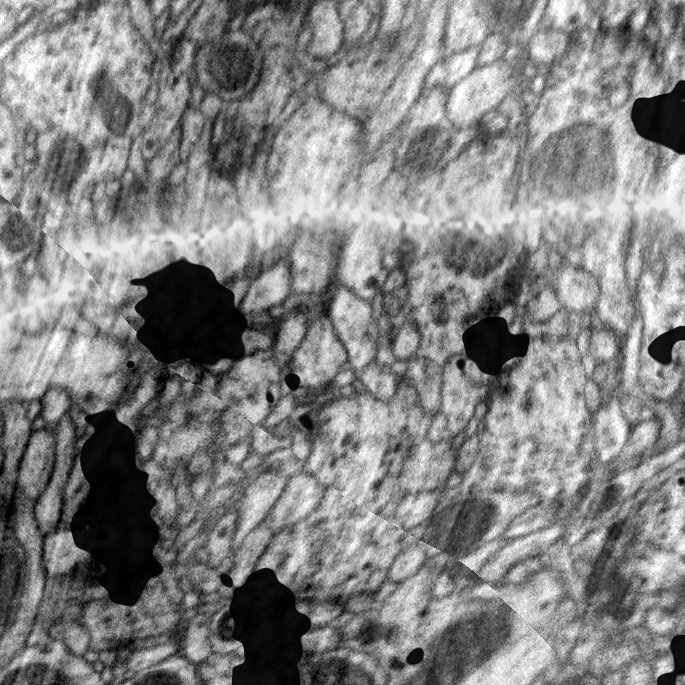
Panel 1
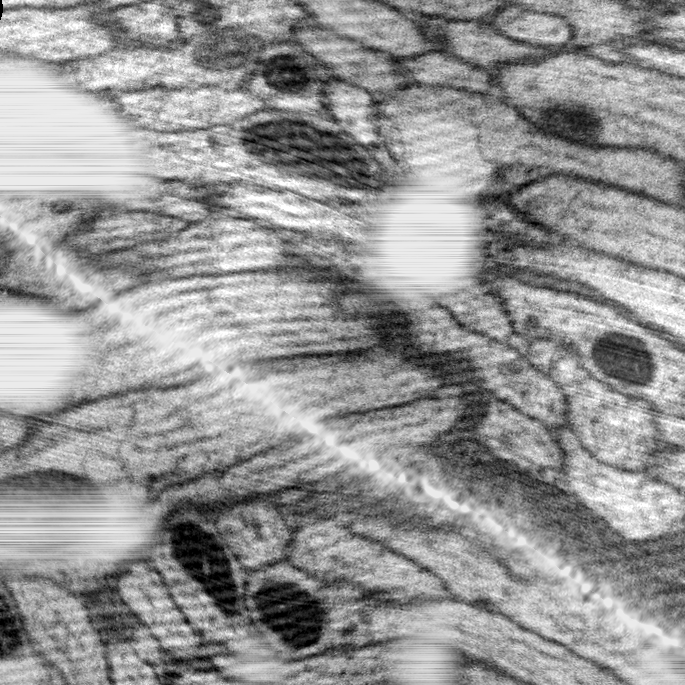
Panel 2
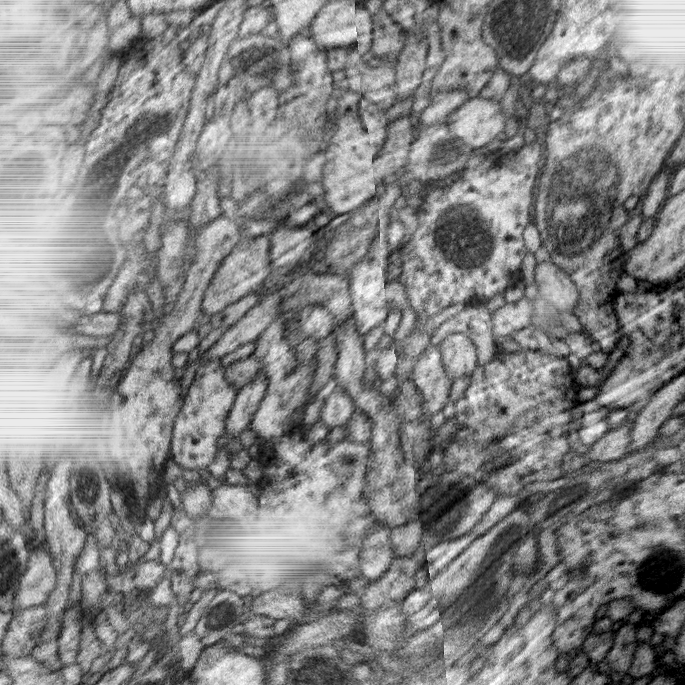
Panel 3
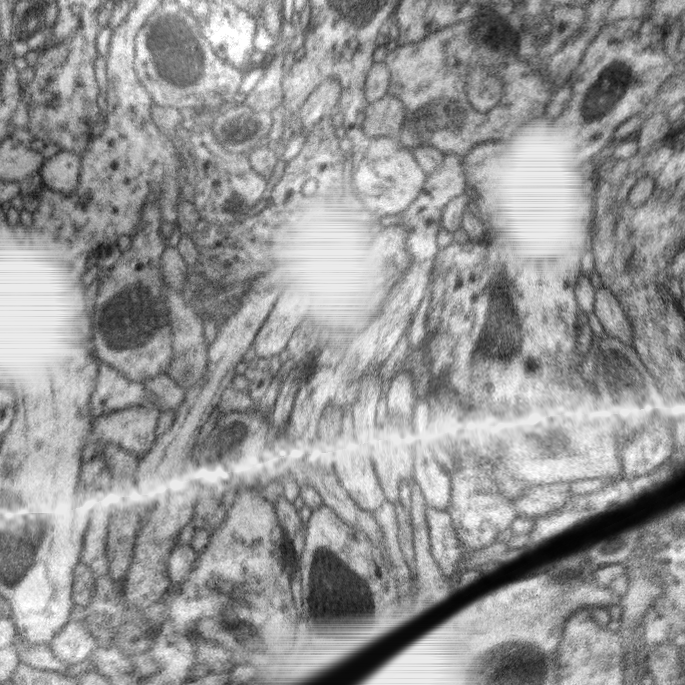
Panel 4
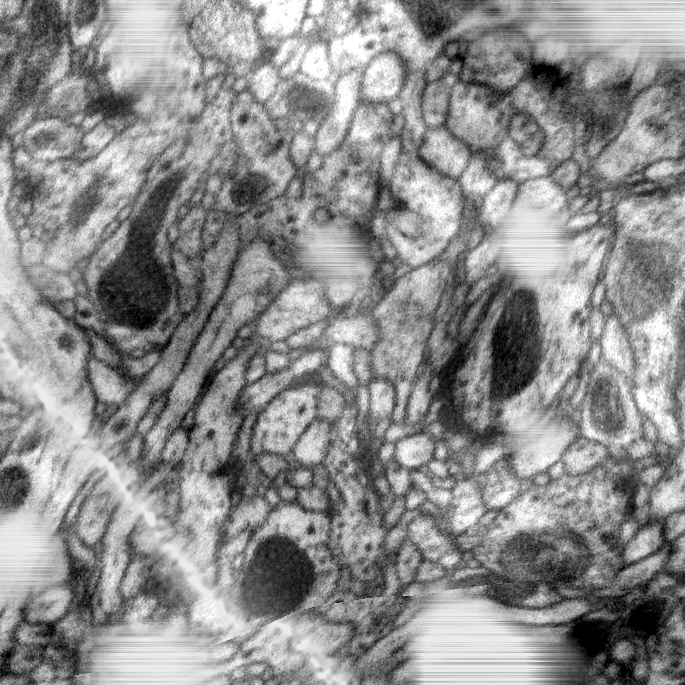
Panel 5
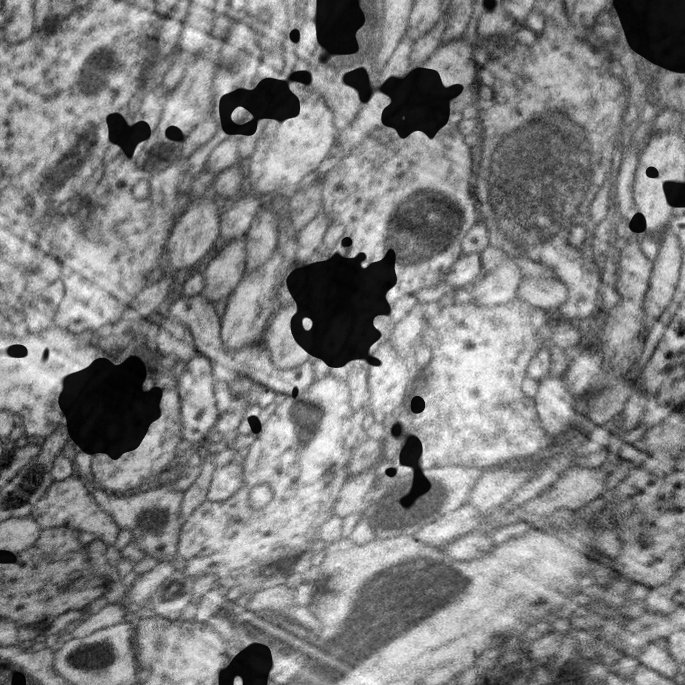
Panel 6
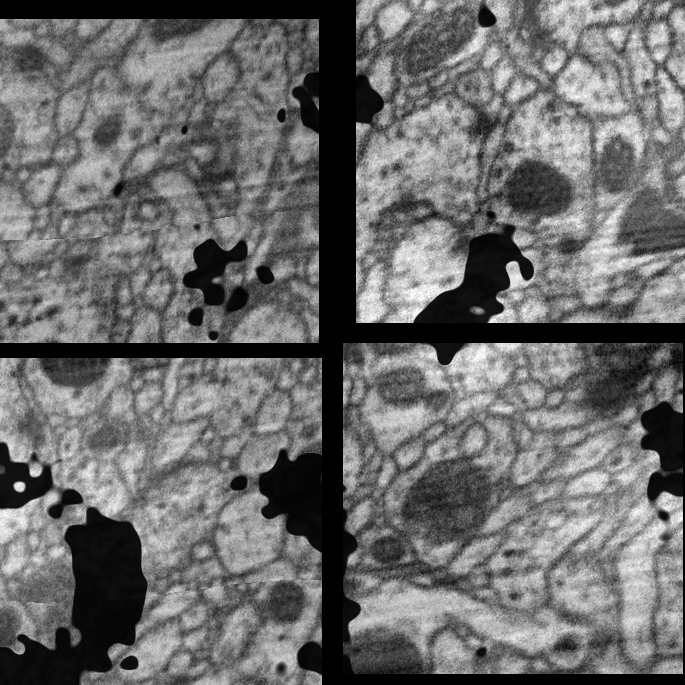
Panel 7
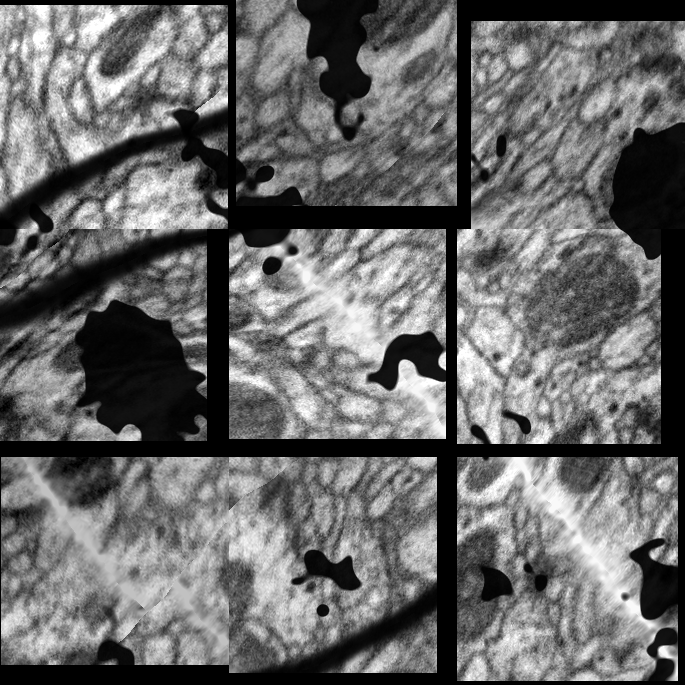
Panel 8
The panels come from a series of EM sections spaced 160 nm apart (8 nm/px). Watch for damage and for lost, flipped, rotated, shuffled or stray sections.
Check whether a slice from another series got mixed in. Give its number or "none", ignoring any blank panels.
2

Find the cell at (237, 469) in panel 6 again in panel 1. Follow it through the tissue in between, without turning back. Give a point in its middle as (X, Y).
(301, 499)

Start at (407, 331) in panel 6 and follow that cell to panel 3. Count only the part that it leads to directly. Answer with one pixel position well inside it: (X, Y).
(460, 352)

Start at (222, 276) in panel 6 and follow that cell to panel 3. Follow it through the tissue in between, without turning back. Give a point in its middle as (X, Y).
(253, 325)

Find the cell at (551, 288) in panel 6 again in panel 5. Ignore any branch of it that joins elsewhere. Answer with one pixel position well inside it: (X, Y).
(615, 343)

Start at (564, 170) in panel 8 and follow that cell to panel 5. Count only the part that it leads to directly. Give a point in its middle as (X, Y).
(443, 153)

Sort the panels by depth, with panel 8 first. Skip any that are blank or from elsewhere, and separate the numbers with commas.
8, 7, 4, 5, 3, 1, 6

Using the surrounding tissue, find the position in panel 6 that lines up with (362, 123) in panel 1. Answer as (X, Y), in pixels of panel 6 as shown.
(333, 110)

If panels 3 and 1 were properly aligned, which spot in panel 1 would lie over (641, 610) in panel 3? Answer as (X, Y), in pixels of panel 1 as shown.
(665, 638)

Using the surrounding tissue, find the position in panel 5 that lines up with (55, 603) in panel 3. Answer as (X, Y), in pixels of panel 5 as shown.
(84, 616)

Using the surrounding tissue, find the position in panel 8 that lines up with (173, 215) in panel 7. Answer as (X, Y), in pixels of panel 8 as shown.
(411, 188)

